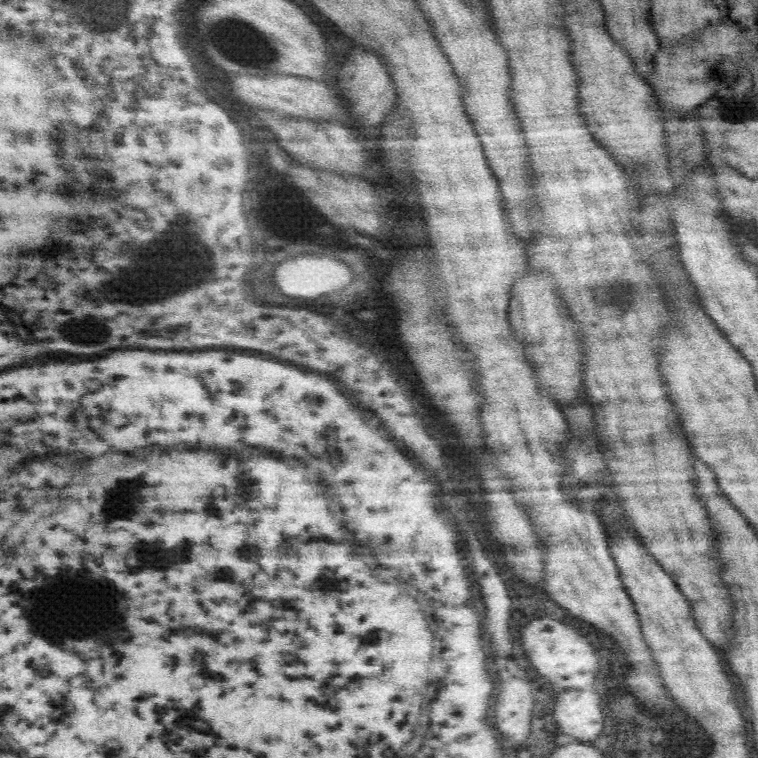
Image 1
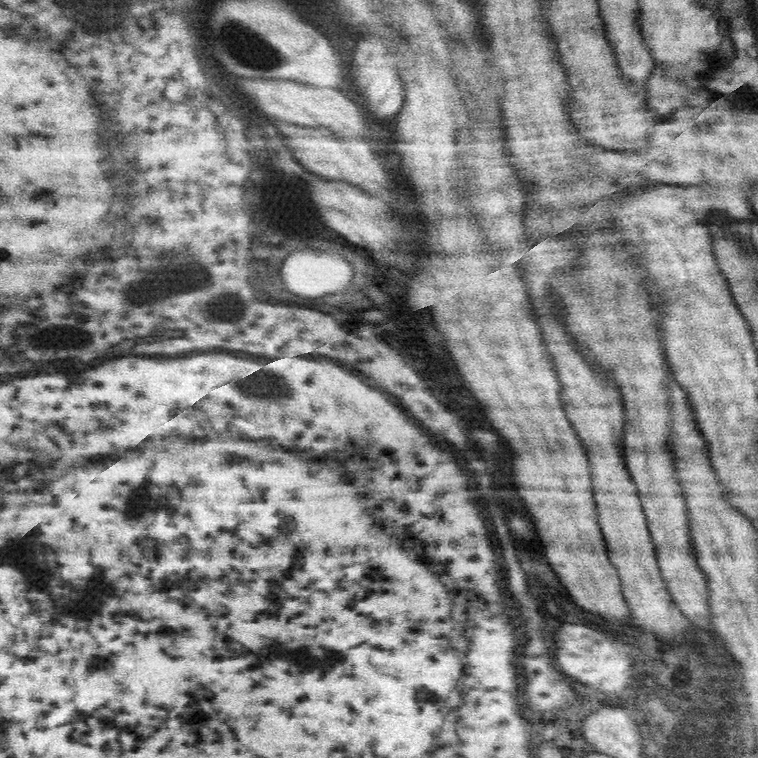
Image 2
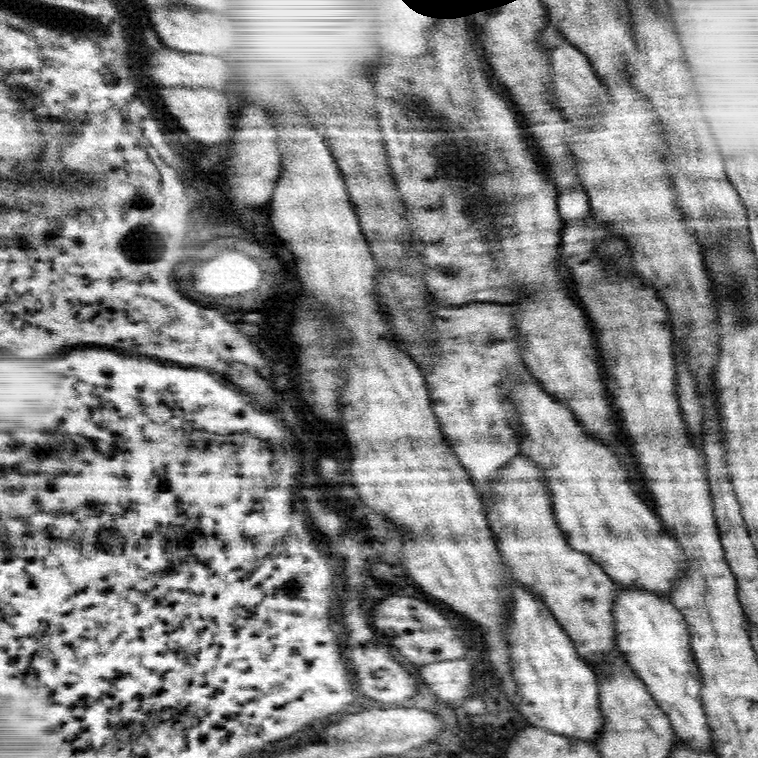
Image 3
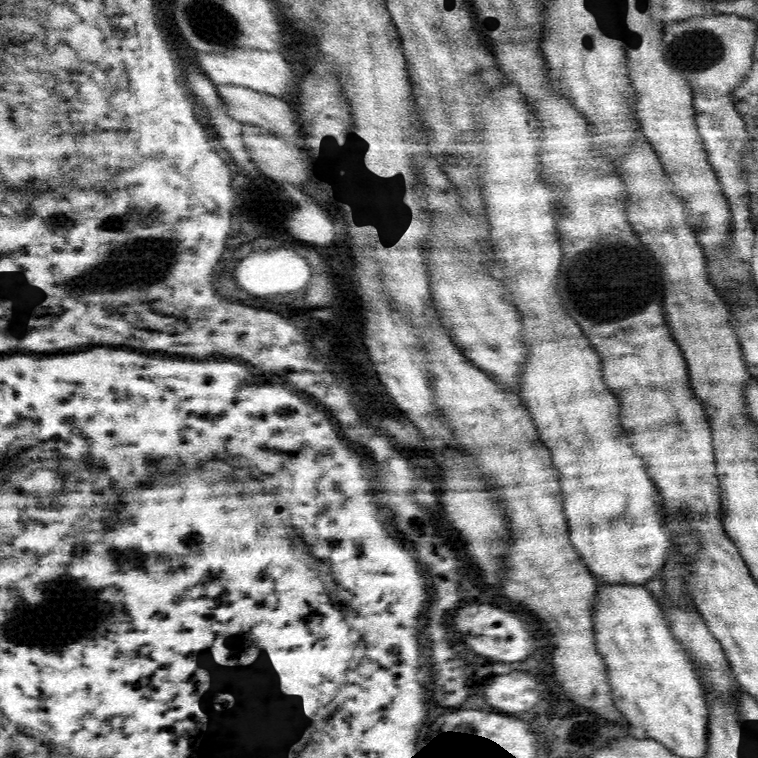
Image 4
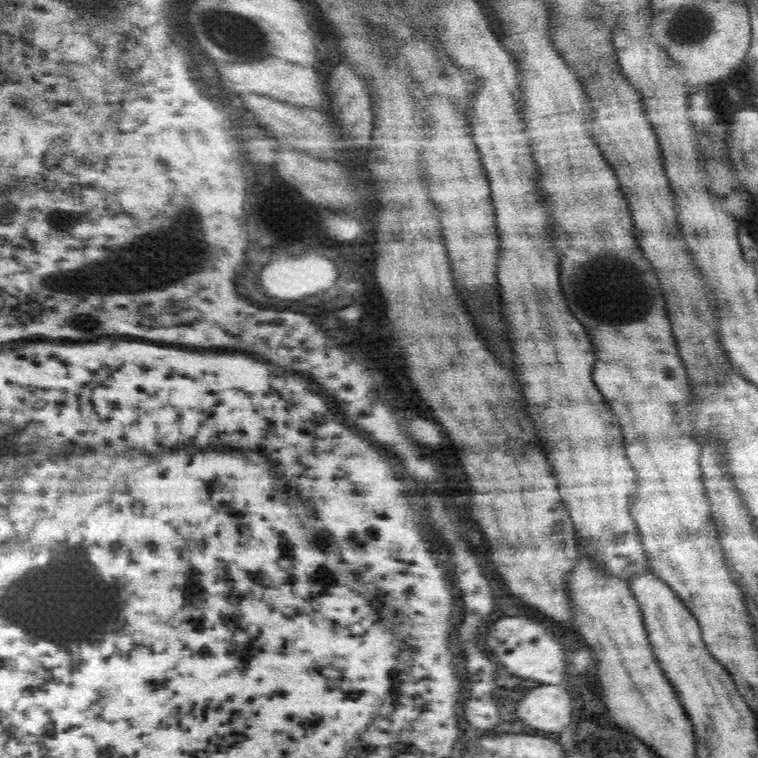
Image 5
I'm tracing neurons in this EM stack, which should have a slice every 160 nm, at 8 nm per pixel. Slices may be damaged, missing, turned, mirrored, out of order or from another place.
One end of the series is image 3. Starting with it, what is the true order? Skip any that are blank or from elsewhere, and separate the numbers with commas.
3, 4, 5, 1, 2

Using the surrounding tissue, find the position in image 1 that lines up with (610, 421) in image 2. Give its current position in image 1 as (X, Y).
(600, 420)

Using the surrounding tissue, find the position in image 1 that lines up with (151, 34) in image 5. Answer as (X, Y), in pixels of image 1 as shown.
(145, 28)

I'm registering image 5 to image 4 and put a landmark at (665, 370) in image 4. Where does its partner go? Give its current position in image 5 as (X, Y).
(662, 382)

